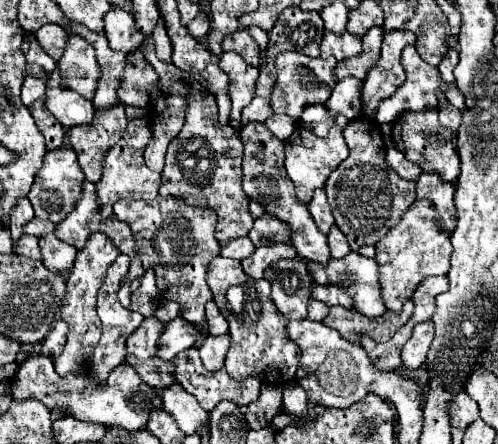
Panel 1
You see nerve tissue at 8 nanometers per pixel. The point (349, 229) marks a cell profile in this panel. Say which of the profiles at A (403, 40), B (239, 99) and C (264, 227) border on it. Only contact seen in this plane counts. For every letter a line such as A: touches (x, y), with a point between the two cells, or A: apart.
A: touches (368, 116)
B: apart
C: apart

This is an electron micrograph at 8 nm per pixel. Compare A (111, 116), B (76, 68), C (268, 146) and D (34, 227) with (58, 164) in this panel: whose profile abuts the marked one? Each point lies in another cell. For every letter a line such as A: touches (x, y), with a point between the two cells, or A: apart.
A: touches (78, 161)
B: apart
C: apart
D: touches (45, 219)

